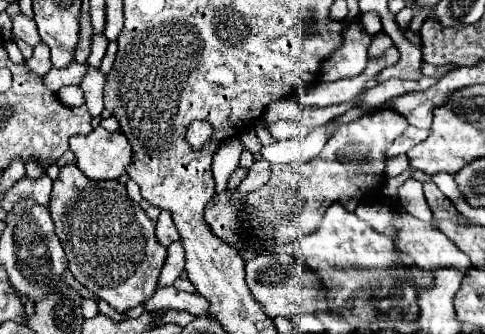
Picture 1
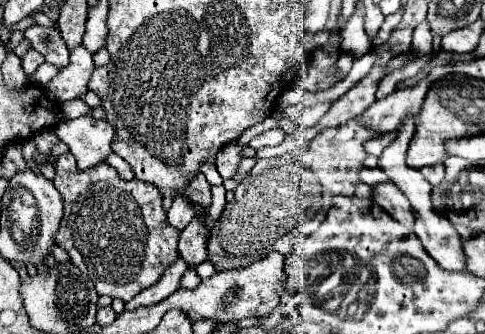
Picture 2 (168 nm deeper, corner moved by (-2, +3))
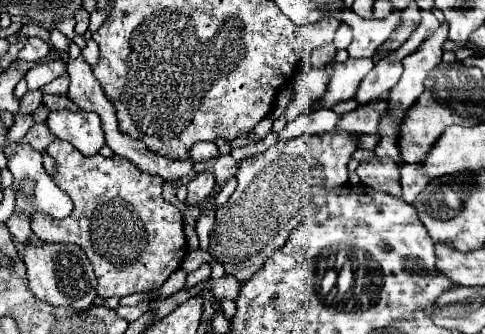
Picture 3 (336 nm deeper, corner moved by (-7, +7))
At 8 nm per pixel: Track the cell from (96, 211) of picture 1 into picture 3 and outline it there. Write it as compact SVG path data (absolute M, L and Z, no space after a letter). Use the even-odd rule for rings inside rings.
M60 139L50 143L46 147L46 153L58 163L58 173L54 175L54 181L70 195L70 199L74 201L74 211L62 221L50 219L48 215L32 215L32 231L38 239L46 243L80 245L98 277L98 297L124 297L148 289L158 289L176 269L180 269L186 257L186 237L182 231L184 219L174 205L164 201L164 181L160 177L140 173L130 161L124 161L124 157L84 157L72 143Z

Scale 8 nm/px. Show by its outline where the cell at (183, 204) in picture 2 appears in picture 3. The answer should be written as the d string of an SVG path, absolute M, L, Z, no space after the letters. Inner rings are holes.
M200 173L188 183L188 197L186 205L198 205L202 203L214 189L214 175L212 173Z

